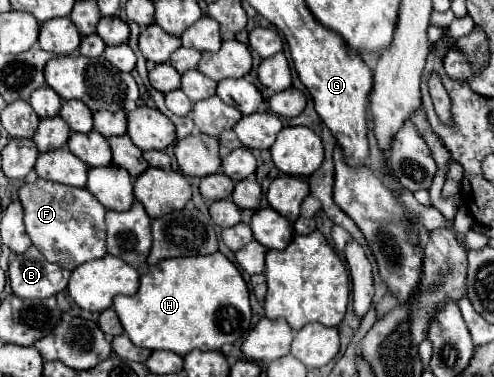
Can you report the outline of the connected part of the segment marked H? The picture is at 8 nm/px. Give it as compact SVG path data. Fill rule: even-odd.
M211 253L205 257L175 257L165 259L149 269L141 277L141 287L137 295L117 295L115 313L121 319L121 325L129 339L137 347L145 349L167 349L177 355L187 355L193 349L221 349L223 345L233 344L249 331L251 323L251 305L249 305L249 289L239 269L223 255Z

